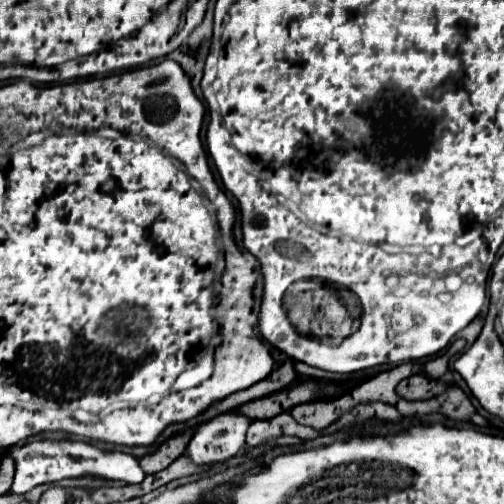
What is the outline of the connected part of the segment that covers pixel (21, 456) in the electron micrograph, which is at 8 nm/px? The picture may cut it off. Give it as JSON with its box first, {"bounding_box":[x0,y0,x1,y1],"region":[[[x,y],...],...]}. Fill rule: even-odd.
{"bounding_box":[12,437,146,493],"region":[[[32,437],[30,443],[18,445],[12,449],[12,459],[14,459],[14,467],[16,467],[16,475],[14,475],[14,483],[12,483],[14,493],[26,493],[34,485],[60,481],[64,477],[80,477],[80,475],[98,475],[98,477],[126,481],[126,483],[140,483],[146,477],[138,465],[138,459],[132,457],[130,453],[104,451],[92,443],[74,441],[74,439]]]}

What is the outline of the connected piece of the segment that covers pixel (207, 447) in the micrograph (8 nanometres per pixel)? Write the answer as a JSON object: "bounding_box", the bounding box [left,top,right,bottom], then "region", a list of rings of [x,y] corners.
{"bounding_box":[186,411,250,465],"region":[[[236,411],[220,413],[197,426],[186,453],[197,465],[226,461],[244,447],[250,423],[250,417]]]}

